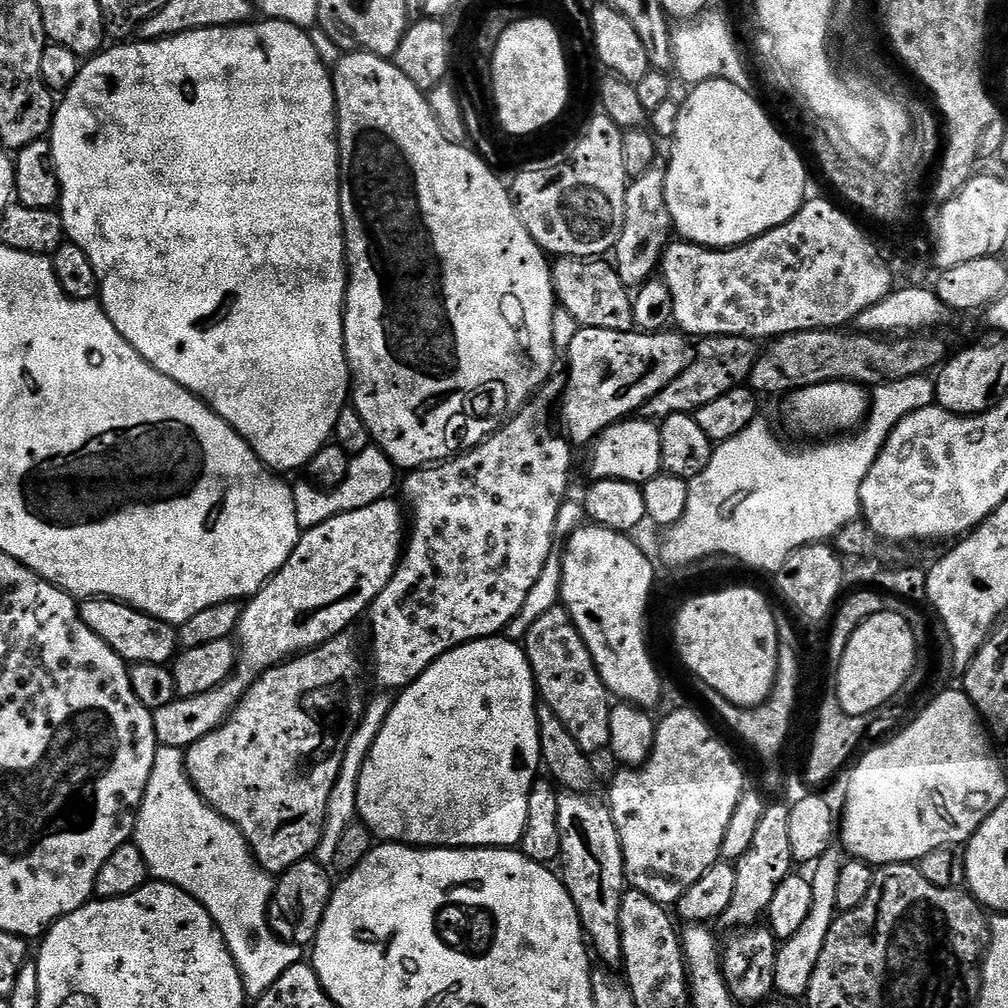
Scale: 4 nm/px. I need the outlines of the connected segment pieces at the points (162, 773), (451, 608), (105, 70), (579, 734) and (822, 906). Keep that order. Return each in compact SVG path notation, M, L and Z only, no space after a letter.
M157 747L154 770L136 813L134 842L138 850L142 850L142 858L146 858L149 873L159 883L178 886L208 911L242 974L244 990L249 997L258 998L266 994L266 990L270 990L270 986L274 986L274 982L278 982L278 978L282 978L282 974L286 974L290 966L305 959L306 952L301 945L291 943L272 931L270 905L274 895L273 873L264 871L256 863L256 857L252 855L252 849L248 847L240 829L234 827L225 816L219 816L200 797L188 777L185 749Z
M553 375L552 379L547 380L544 387L512 419L507 420L494 435L486 437L471 452L453 456L452 459L445 460L435 466L417 468L409 471L405 475L408 476L405 480L403 477L402 488L404 484L405 496L403 499L406 504L406 499L408 499L407 507L410 509L410 531L406 536L406 547L403 549L400 566L397 568L394 578L390 578L386 590L382 590L382 594L378 594L378 598L366 613L366 621L368 620L369 626L372 627L372 672L376 675L377 682L384 687L381 689L403 690L413 684L438 657L449 652L451 648L457 648L460 644L468 644L472 640L487 640L489 636L500 636L507 629L508 623L522 610L522 605L526 603L526 597L529 596L530 590L534 590L534 582L538 582L546 562L554 554L552 540L557 539L558 510L569 495L568 483L572 480L573 445L559 431L556 433L552 429L552 412L554 416L554 409L563 397L565 383L563 375Z
M271 18L261 19L261 24L249 22L236 24L233 28L203 28L193 32L184 32L181 36L169 36L166 40L146 40L136 44L120 44L117 48L109 47L91 57L81 67L78 78L74 78L68 91L63 93L59 101L56 116L52 120L50 143L54 154L54 166L60 179L60 202L58 211L64 220L64 231L67 239L86 250L86 258L90 258L90 266L98 274L100 283L99 303L104 305L104 313L114 322L118 334L154 366L166 378L178 382L178 386L192 392L203 400L212 411L217 412L252 448L254 454L269 470L277 473L292 472L295 468L303 469L318 454L318 450L333 439L332 431L338 422L338 414L349 403L352 386L352 369L348 355L344 349L344 302L348 299L348 261L344 247L344 219L340 213L340 141L336 123L336 95L332 85L332 72L324 65L316 44L307 36L305 29L299 24L287 24L284 20Z
M562 606L546 610L546 614L530 626L522 647L532 667L542 703L558 714L562 726L566 726L570 738L578 742L581 750L589 754L605 751L610 742L610 714L614 704L582 634L578 634L574 626L571 614Z
M839 847L828 849L822 858L816 861L810 872L812 889L814 890L814 902L810 902L810 914L802 927L783 941L776 949L776 961L774 962L774 982L776 992L784 996L807 997L810 986L810 974L814 974L814 966L818 966L818 958L826 946L826 934L830 934L830 926L836 921L838 915L836 903L838 902L838 870L842 870L845 857Z

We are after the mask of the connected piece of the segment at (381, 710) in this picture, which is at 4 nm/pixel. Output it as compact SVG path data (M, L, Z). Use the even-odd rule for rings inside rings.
M380 695L384 696L376 696L373 700L371 697L367 701L364 717L361 718L360 724L354 730L354 738L350 738L350 746L346 746L346 754L342 758L342 770L338 770L338 778L334 782L334 790L328 799L328 813L324 823L324 836L320 839L320 844L314 853L314 859L319 864L331 866L334 862L334 853L338 847L338 841L342 838L342 830L349 828L357 819L358 778L362 774L362 766L366 762L366 758L370 754L370 750L374 746L374 742L378 738L378 734L382 730L382 726L386 722L386 718L390 714L394 703L391 695Z

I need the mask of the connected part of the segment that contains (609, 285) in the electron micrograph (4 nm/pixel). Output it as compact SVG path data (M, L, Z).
M562 256L552 264L552 284L556 288L559 307L569 311L579 327L593 328L594 330L618 330L619 332L631 332L636 328L634 306L632 305L633 293L622 282L615 263L604 258Z

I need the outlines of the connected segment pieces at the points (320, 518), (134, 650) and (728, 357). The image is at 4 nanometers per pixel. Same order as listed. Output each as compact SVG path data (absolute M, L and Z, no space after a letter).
M375 446L362 450L362 454L351 457L350 470L346 478L331 490L325 490L311 482L295 485L292 488L294 506L298 514L301 529L307 530L334 518L338 514L346 514L350 510L362 510L362 506L370 506L374 502L385 499L392 487L397 487L398 469L391 458Z
M93 596L79 605L80 617L106 646L110 646L125 662L141 664L154 662L168 664L178 652L178 632L175 627L137 608L123 604L121 600L108 600L105 596Z
M705 336L695 345L694 355L688 365L666 386L646 402L642 409L643 419L662 421L670 414L683 412L696 413L706 402L722 398L730 390L741 387L751 377L752 367L758 355L757 341L747 340L744 336Z

